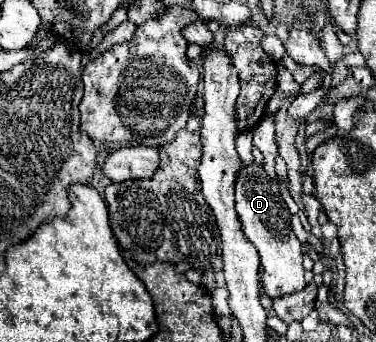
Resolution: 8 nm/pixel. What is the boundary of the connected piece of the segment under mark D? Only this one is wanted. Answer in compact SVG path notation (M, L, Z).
M242 164L242 170L238 172L238 182L236 182L236 212L242 222L242 230L248 242L254 244L260 256L260 266L262 266L262 290L274 300L284 294L300 292L306 286L304 280L304 266L302 266L302 252L300 252L300 242L296 234L292 232L290 224L290 210L284 204L280 192L278 192L278 182L270 178L260 164Z

